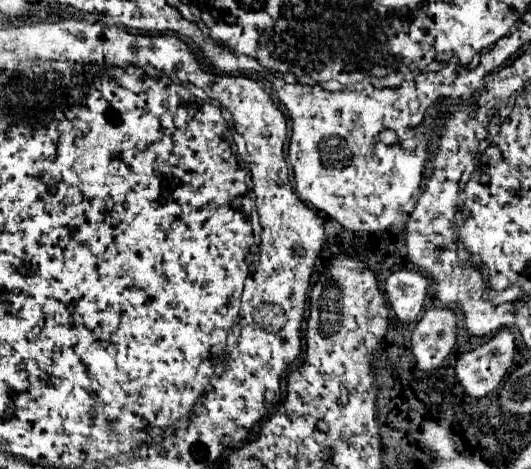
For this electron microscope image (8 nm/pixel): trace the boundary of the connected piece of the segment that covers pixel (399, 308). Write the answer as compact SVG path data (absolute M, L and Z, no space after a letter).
M396 270L386 280L386 296L392 310L402 322L416 320L428 296L428 278L418 270Z

